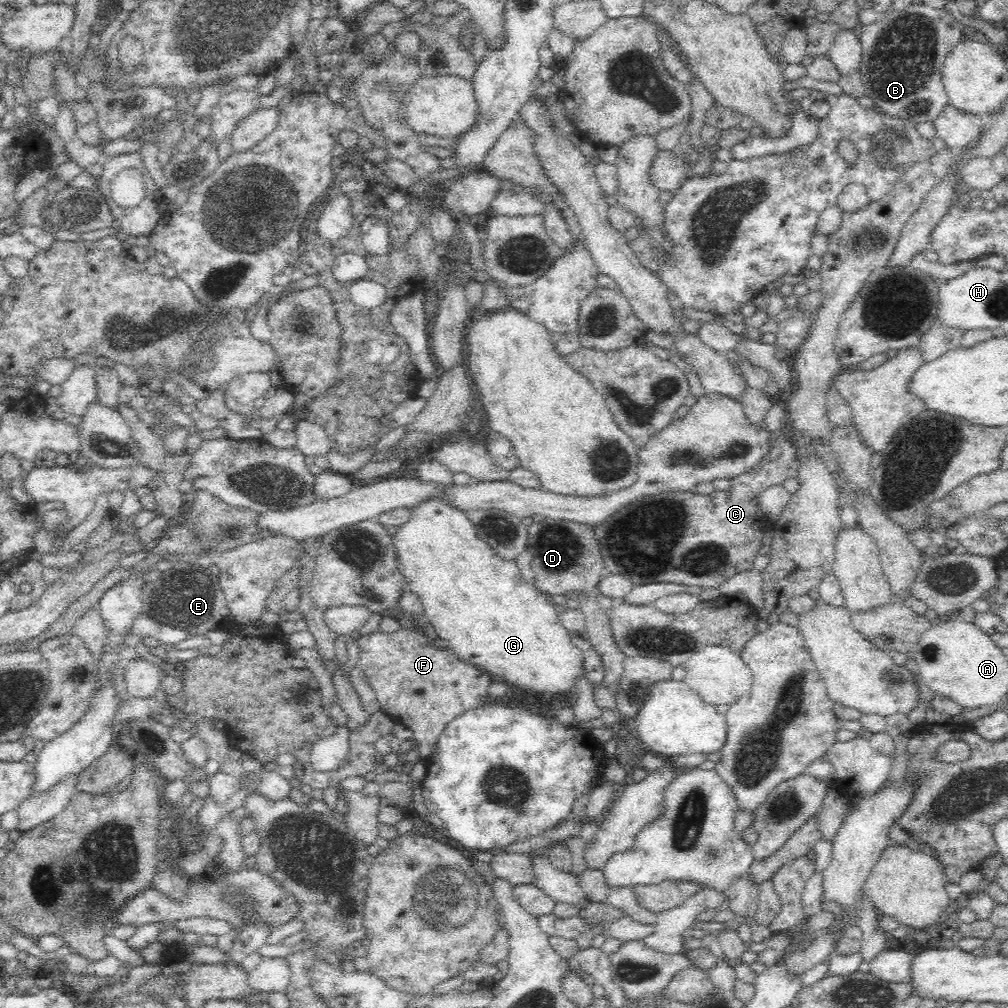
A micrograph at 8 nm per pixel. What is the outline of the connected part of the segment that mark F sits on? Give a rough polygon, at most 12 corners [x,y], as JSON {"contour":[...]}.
{"contour":[[398,626],[357,642],[379,709],[421,760],[490,674]]}

